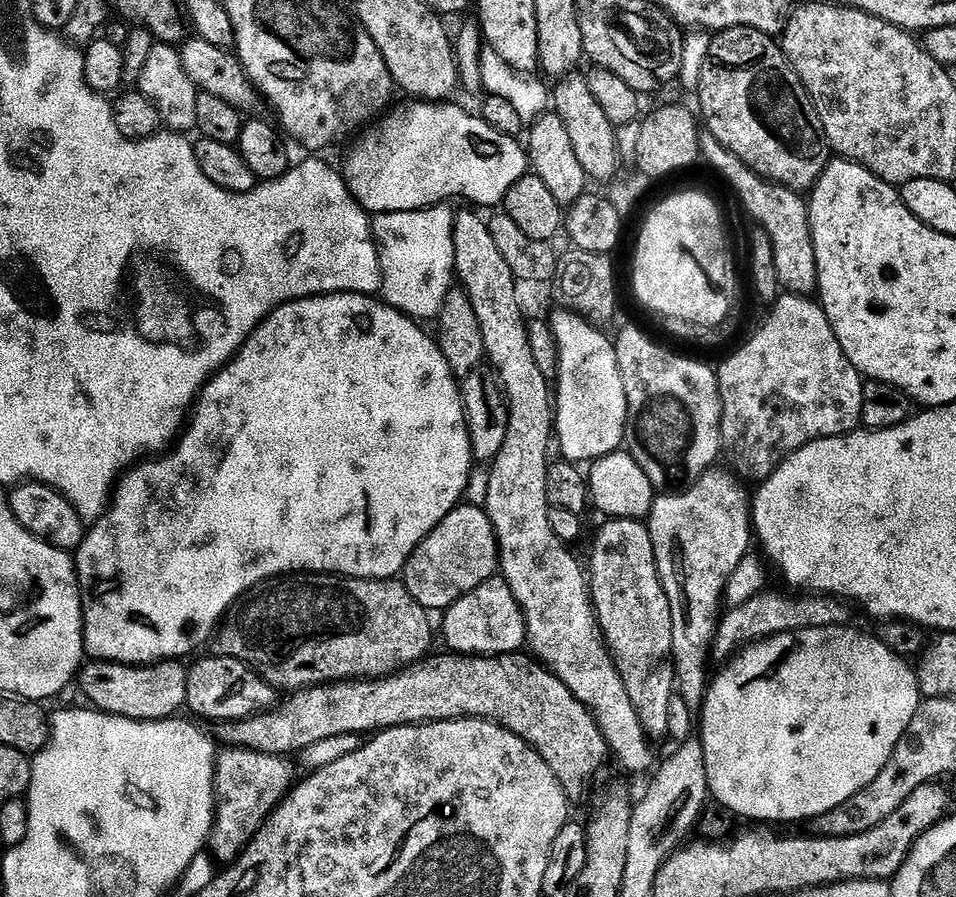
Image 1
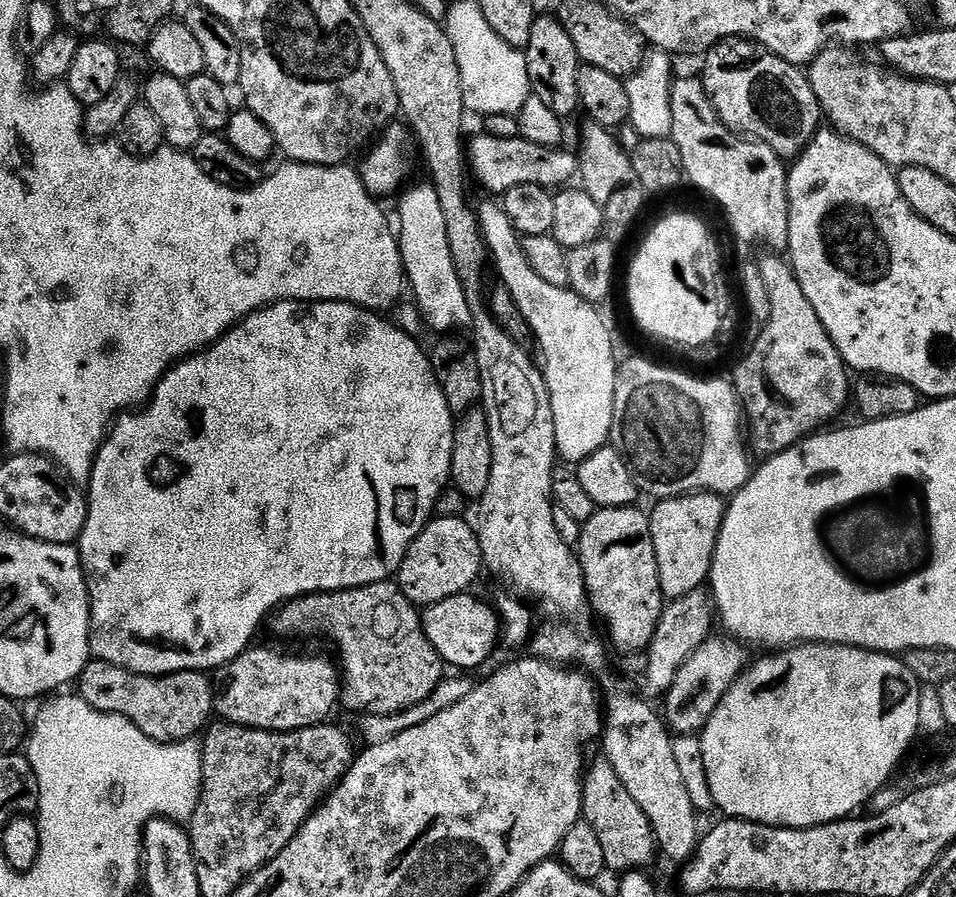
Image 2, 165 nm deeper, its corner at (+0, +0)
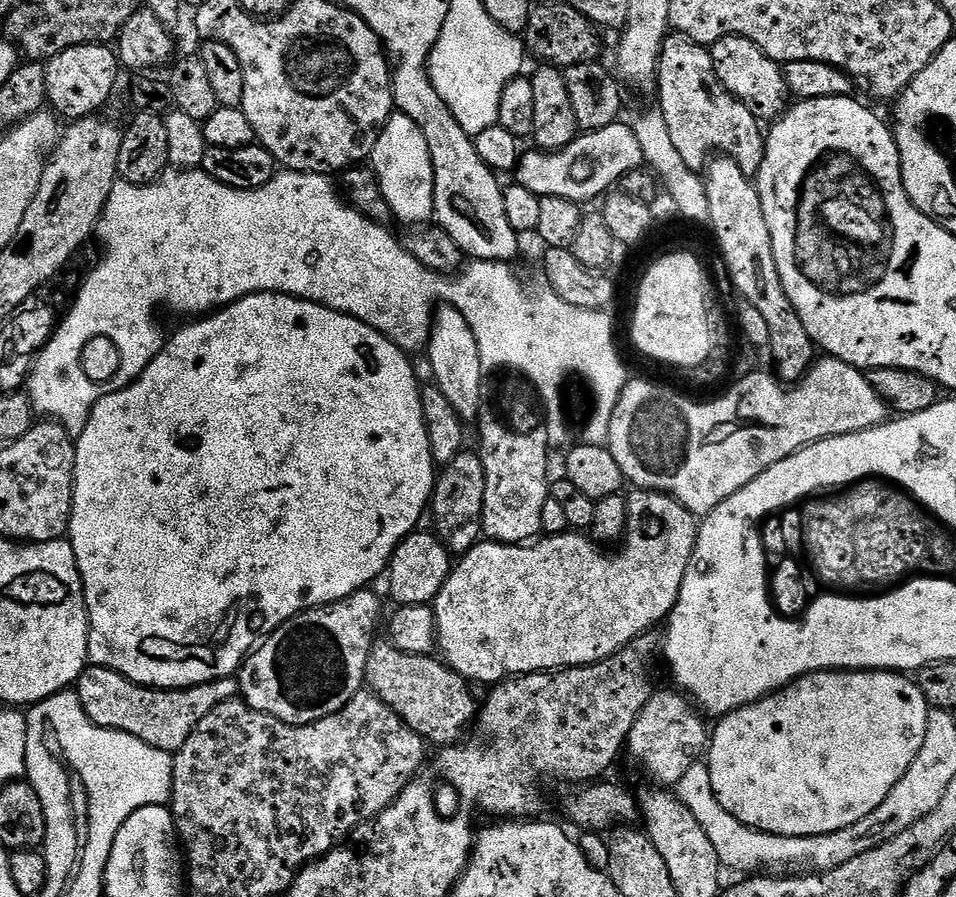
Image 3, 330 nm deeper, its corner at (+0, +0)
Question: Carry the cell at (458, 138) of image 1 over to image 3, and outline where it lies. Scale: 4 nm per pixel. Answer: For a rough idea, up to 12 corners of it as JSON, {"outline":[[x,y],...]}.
{"outline":[[617,122],[557,152],[525,151],[515,183],[581,206],[644,164]]}

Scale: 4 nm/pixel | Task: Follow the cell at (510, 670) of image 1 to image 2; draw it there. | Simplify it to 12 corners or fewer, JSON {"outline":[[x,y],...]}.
{"outline":[[603,758],[587,765],[582,818],[609,873],[658,856],[642,808]]}

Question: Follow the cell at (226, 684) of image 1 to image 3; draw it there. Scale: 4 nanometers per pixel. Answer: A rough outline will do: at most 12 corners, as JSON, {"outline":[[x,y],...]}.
{"outline":[[372,590],[307,608],[238,669],[287,724],[338,714],[381,627]]}

